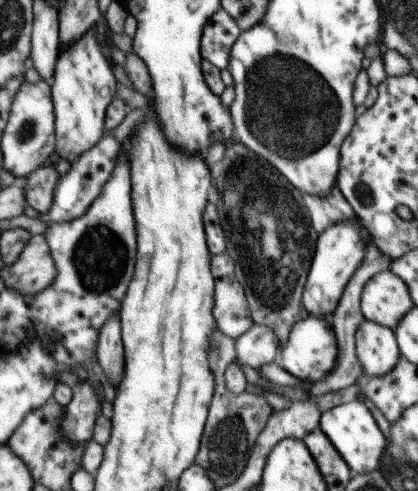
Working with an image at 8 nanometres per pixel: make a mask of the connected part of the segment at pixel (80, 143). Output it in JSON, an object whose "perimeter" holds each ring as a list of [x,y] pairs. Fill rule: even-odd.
{"perimeter":[[[94,26],[72,46],[59,49],[59,61],[55,67],[55,82],[52,82],[52,95],[55,100],[56,135],[58,136],[59,159],[67,162],[79,161],[79,158],[93,149],[106,136],[104,118],[106,108],[116,96],[116,78],[110,70],[110,64],[96,42],[98,34]]]}

